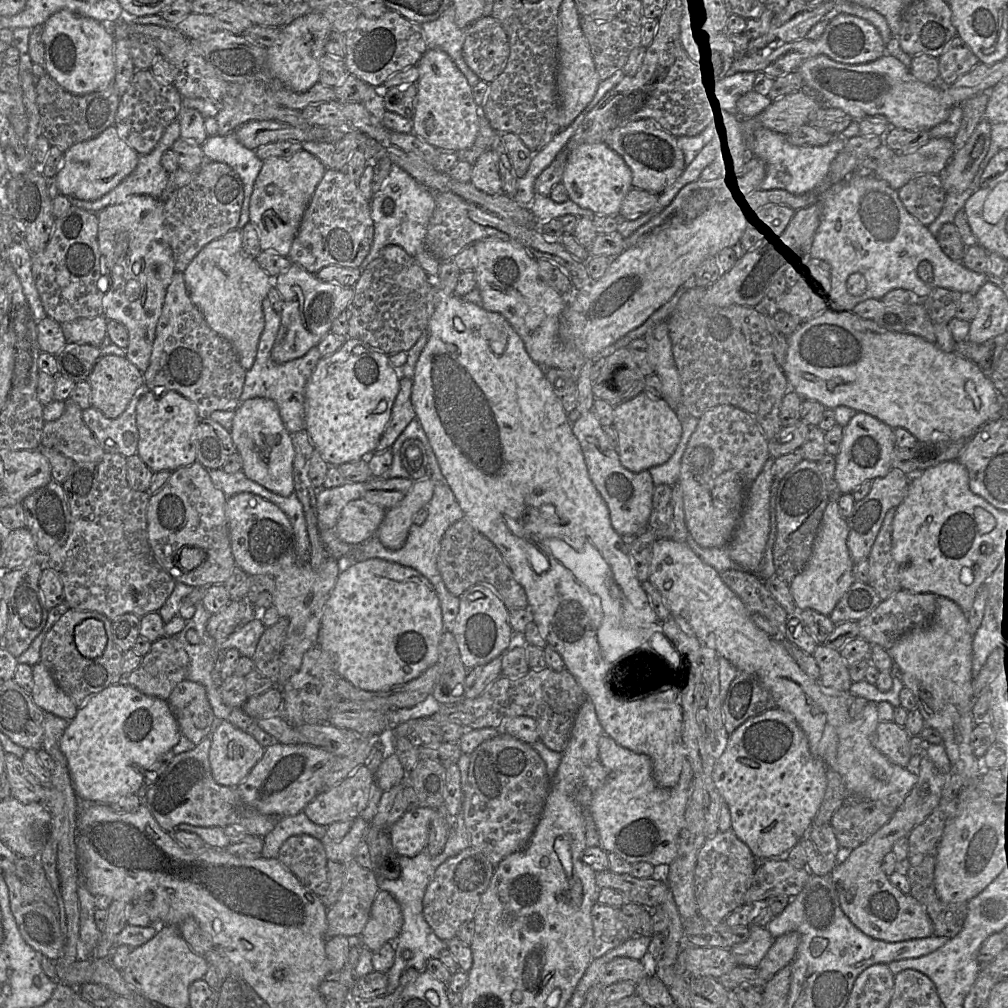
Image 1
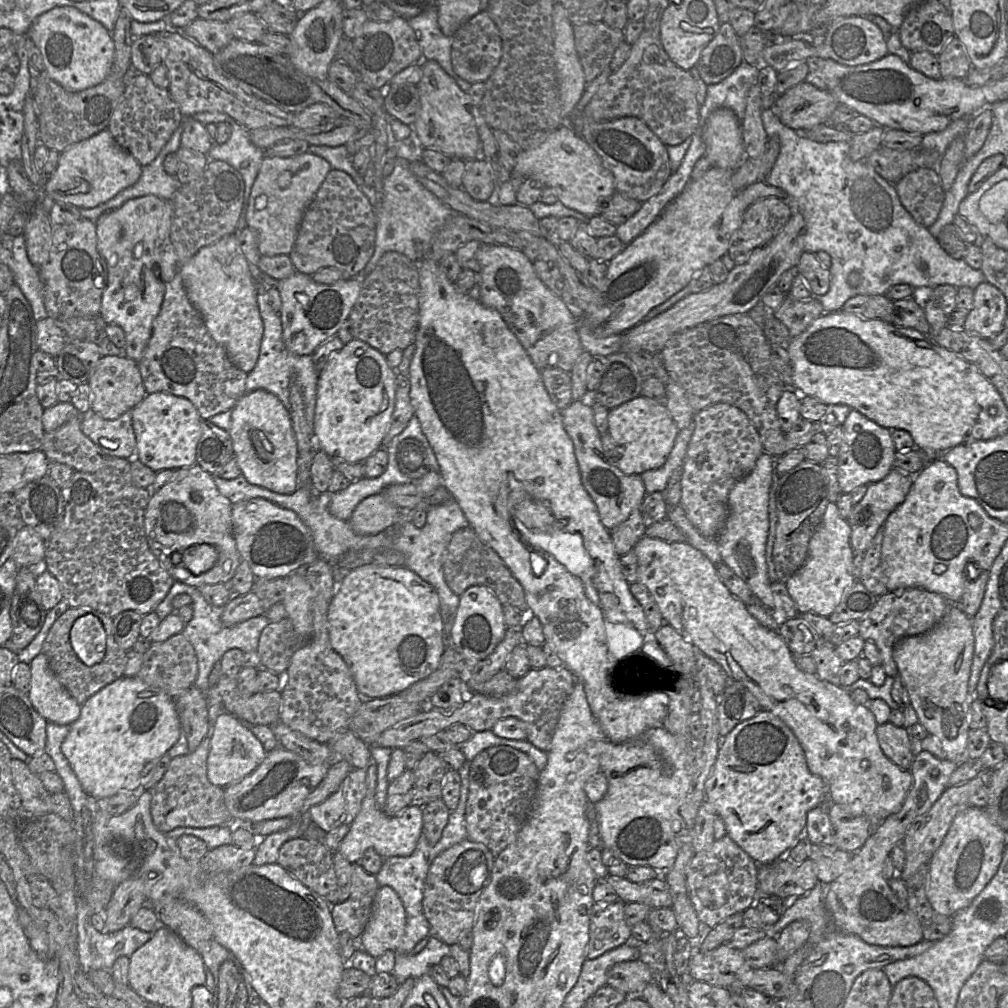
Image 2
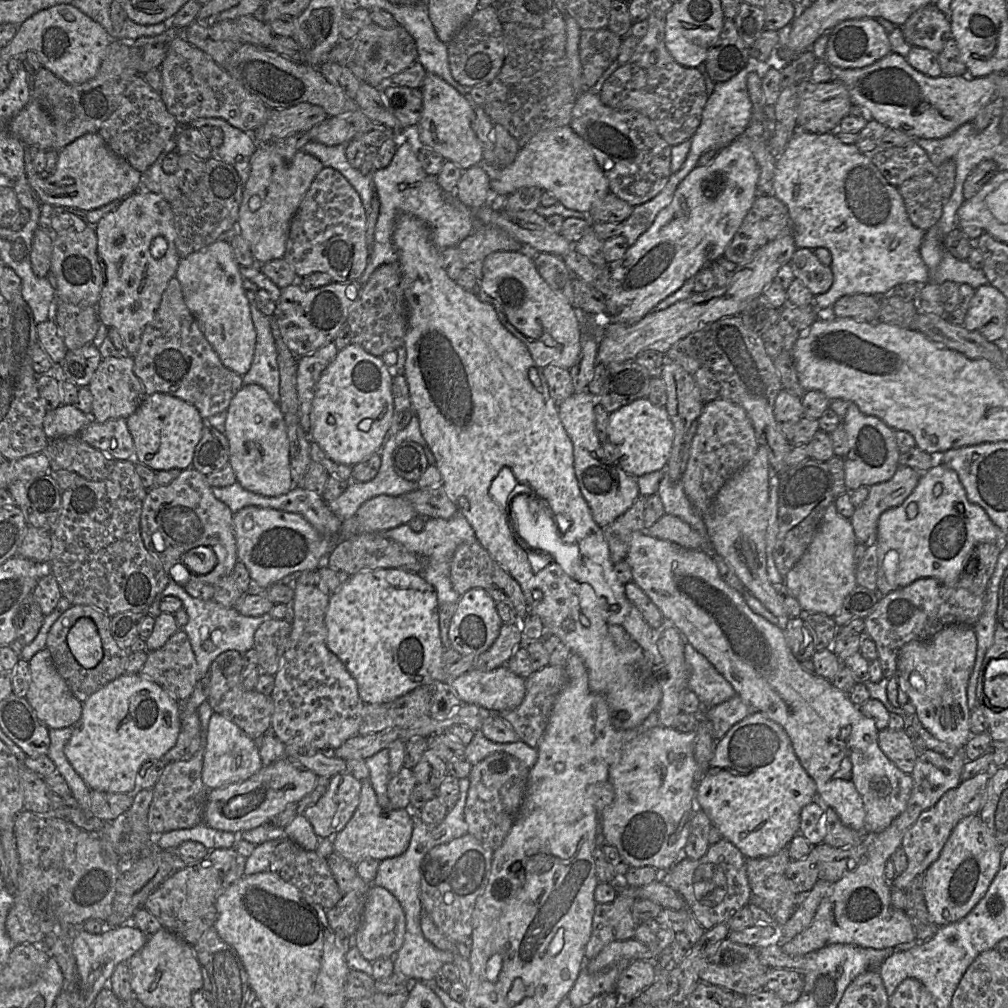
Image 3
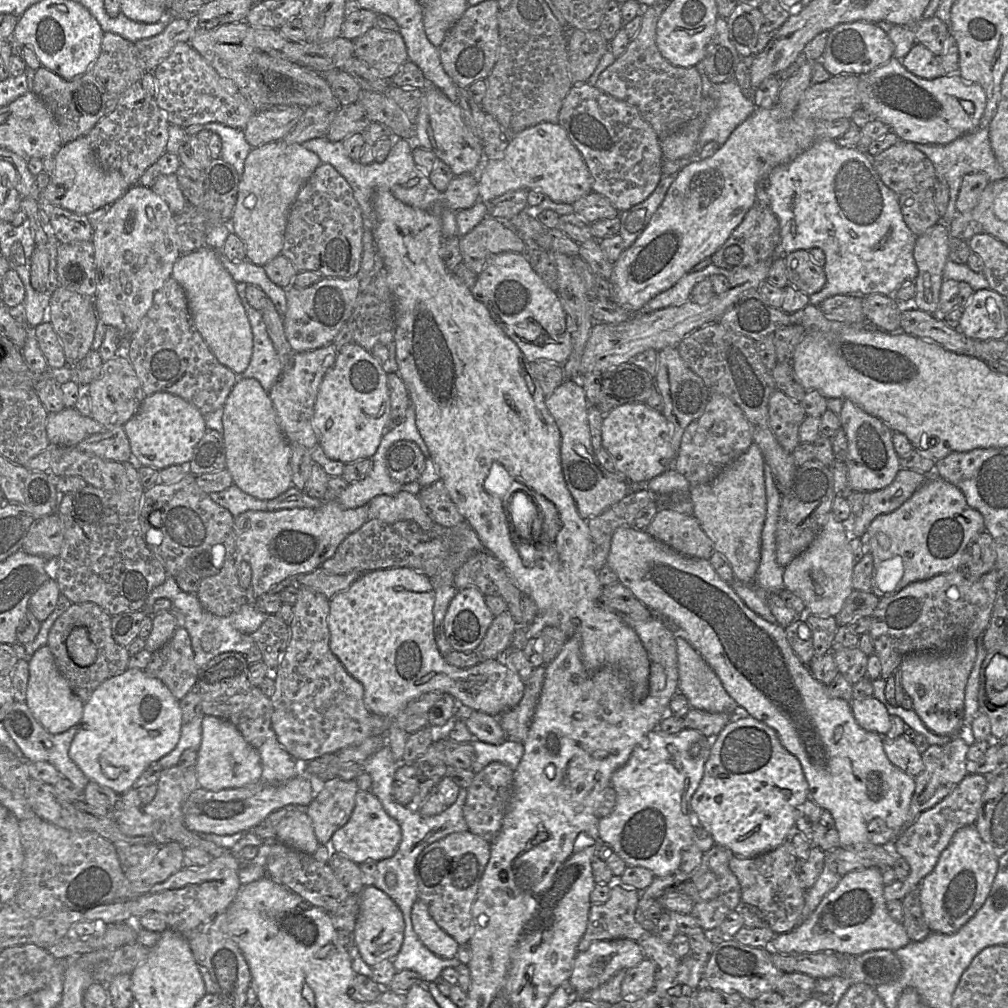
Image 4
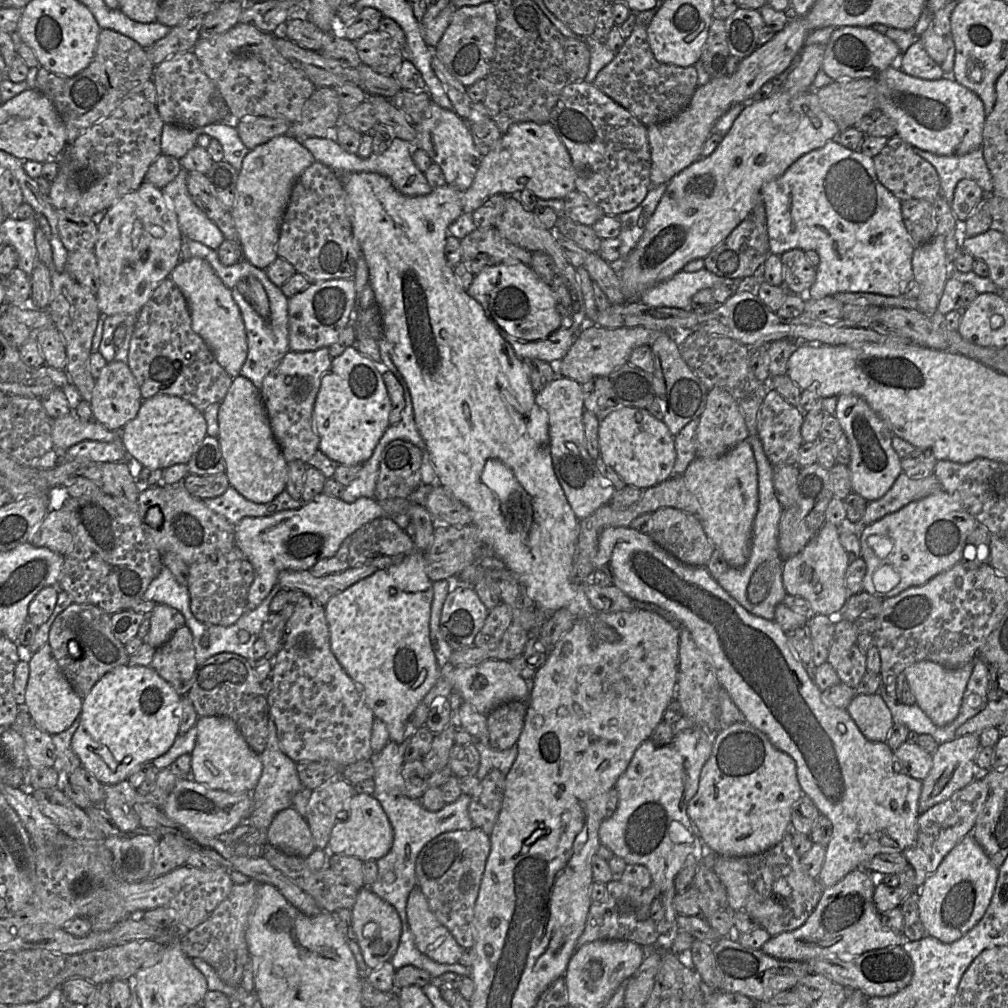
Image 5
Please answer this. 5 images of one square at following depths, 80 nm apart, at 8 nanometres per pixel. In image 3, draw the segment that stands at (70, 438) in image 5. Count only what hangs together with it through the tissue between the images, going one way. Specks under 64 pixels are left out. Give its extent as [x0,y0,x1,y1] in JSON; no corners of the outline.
[43,404,94,440]

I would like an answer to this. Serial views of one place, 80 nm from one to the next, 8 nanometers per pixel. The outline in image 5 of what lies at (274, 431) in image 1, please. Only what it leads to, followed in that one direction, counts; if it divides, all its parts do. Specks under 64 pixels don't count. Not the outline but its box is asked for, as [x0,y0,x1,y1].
[217,374,287,504]

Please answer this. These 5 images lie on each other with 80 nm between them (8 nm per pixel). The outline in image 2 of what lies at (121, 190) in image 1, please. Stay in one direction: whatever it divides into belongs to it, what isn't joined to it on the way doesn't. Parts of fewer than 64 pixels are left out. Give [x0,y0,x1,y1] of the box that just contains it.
[79,124,182,222]

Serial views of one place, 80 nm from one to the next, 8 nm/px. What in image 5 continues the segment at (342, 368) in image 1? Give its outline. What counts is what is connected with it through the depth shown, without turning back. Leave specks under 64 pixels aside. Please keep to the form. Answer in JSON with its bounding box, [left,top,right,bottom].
[313,345,391,464]

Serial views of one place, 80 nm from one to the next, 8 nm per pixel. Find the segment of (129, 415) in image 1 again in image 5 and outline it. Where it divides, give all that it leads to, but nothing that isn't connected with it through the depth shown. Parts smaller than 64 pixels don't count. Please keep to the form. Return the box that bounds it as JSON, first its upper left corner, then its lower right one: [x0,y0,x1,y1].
[60,438,127,462]

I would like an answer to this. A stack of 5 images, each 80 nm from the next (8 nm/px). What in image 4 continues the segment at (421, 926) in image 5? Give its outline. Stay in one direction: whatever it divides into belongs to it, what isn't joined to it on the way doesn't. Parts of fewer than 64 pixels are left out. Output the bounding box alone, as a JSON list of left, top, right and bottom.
[411,899,458,959]

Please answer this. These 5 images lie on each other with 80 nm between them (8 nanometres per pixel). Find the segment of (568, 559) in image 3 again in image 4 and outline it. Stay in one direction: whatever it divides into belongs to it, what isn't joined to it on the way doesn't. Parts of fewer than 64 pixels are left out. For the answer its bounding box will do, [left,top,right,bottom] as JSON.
[507,491,540,542]

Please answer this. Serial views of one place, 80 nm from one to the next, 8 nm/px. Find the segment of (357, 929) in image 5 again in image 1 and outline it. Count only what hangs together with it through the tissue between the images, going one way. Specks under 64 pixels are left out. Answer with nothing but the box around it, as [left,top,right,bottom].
[360,890,403,952]

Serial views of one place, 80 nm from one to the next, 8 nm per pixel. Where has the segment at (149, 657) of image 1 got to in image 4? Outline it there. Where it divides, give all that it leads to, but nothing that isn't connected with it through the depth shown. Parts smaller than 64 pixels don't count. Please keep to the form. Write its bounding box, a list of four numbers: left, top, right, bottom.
[144,627,198,700]

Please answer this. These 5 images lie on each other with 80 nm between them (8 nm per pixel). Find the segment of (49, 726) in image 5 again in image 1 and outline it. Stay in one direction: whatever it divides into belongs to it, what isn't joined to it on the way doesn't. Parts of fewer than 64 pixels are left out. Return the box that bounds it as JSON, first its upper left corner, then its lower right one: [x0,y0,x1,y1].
[30,662,78,720]

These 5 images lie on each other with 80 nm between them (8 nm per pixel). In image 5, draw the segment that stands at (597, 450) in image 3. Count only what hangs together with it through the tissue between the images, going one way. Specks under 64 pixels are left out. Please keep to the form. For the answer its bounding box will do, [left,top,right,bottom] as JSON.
[535,376,616,520]

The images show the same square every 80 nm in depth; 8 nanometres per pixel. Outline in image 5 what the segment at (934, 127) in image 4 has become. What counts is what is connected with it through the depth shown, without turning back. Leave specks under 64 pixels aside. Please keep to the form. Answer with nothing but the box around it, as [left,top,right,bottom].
[876,66,985,156]

